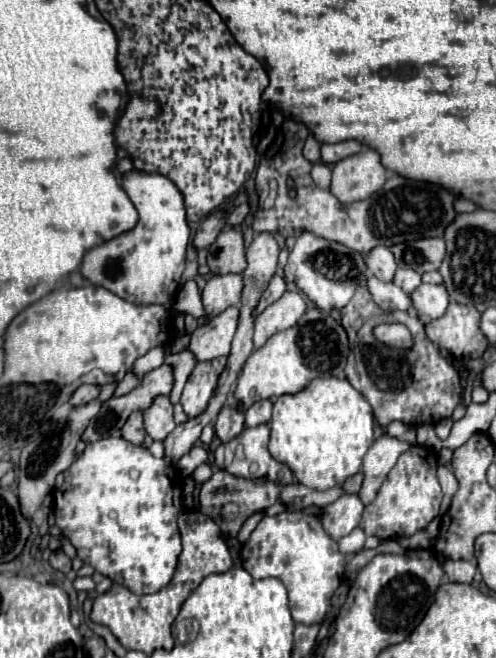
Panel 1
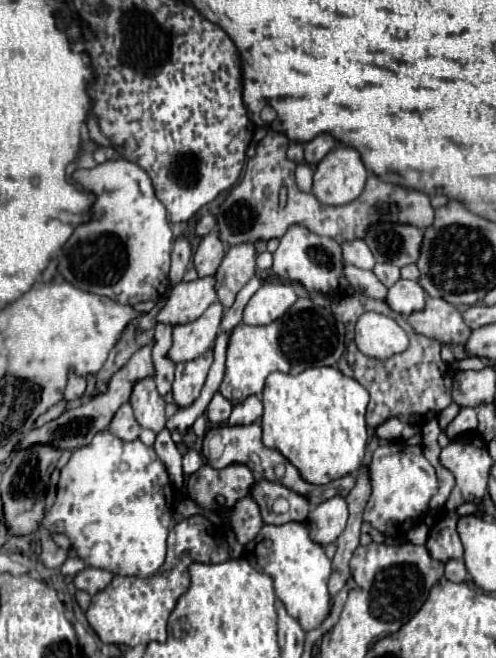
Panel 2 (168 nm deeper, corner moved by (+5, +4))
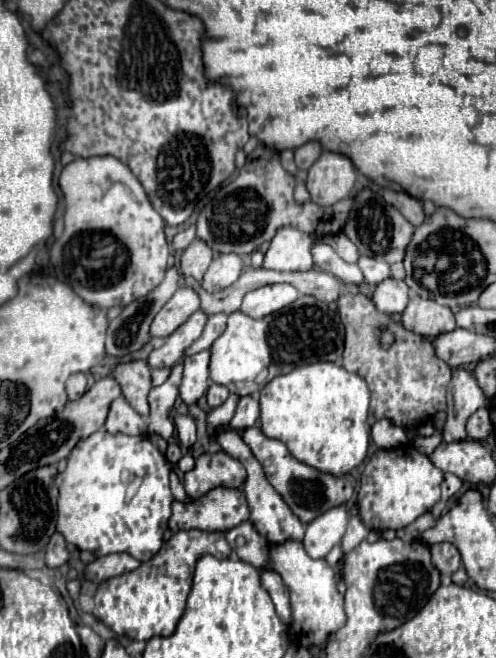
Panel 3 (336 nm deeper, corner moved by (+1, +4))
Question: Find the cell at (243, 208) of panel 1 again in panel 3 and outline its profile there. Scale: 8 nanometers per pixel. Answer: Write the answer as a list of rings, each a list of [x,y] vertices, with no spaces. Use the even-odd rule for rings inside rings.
[[[190,226],[188,230],[184,230],[184,232],[180,232],[180,234],[176,234],[174,236],[174,240],[172,240],[172,246],[174,246],[174,250],[184,250],[192,240],[196,240],[198,236],[196,236],[196,226]]]

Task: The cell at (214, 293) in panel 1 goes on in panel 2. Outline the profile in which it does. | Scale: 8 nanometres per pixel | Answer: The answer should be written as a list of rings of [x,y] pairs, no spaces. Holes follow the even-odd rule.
[[[196,278],[192,282],[180,282],[172,288],[166,306],[158,314],[162,324],[188,324],[196,320],[216,300],[214,278]]]

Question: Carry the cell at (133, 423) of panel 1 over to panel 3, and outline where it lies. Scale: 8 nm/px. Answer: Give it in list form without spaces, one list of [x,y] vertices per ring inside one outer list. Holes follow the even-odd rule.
[[[120,398],[112,402],[112,408],[106,420],[106,430],[110,434],[140,436],[140,434],[148,434],[148,420],[142,418],[124,398]]]

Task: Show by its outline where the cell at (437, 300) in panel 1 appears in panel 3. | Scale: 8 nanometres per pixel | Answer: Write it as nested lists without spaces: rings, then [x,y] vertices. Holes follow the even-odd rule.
[[[388,278],[376,286],[372,300],[376,308],[380,308],[380,312],[402,314],[410,302],[410,288],[404,280]]]

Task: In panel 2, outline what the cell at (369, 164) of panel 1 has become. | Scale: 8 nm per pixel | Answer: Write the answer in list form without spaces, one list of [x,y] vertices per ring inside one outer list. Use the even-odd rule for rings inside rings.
[[[336,146],[316,166],[312,194],[322,204],[348,204],[362,194],[366,178],[368,172],[360,154],[350,146]]]

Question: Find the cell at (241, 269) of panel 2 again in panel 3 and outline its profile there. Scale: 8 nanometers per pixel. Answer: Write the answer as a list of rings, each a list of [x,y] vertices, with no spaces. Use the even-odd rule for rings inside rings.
[[[218,254],[212,260],[208,272],[204,274],[202,288],[206,292],[220,292],[238,280],[238,276],[242,274],[242,268],[244,268],[244,262],[238,254]]]

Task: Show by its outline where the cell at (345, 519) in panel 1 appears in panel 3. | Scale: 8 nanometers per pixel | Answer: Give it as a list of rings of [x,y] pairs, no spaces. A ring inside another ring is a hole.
[[[346,506],[330,508],[328,512],[320,514],[316,520],[306,524],[304,548],[312,558],[324,558],[332,546],[340,544],[340,538],[346,532],[348,512]]]

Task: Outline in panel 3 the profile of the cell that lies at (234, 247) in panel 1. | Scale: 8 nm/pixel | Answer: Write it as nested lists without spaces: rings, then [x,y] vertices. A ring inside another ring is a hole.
[[[194,240],[180,256],[180,270],[186,274],[186,276],[192,276],[196,278],[198,282],[202,282],[202,276],[206,274],[208,266],[212,264],[212,258],[214,258],[214,252],[212,248],[204,242],[204,240]]]

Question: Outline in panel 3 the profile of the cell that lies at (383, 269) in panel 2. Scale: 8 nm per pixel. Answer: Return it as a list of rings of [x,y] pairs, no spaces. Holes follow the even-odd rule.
[[[362,256],[358,260],[358,266],[364,272],[364,278],[366,278],[368,284],[380,284],[386,278],[392,276],[390,266],[386,262],[380,262],[380,260],[374,260],[374,258],[368,258],[368,256]]]

